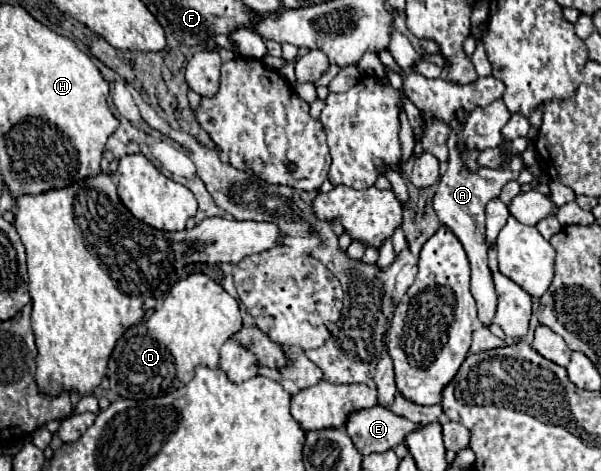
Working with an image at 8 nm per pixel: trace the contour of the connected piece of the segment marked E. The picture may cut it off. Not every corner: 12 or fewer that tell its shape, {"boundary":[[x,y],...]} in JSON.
{"boundary":[[376,405],[346,433],[362,455],[396,449],[422,425]]}

